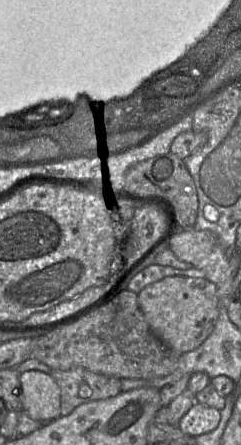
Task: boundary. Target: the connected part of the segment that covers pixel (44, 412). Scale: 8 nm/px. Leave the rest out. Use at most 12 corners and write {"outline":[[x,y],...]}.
{"outline":[[28,370],[19,379],[22,412],[44,423],[61,417],[60,388]]}

